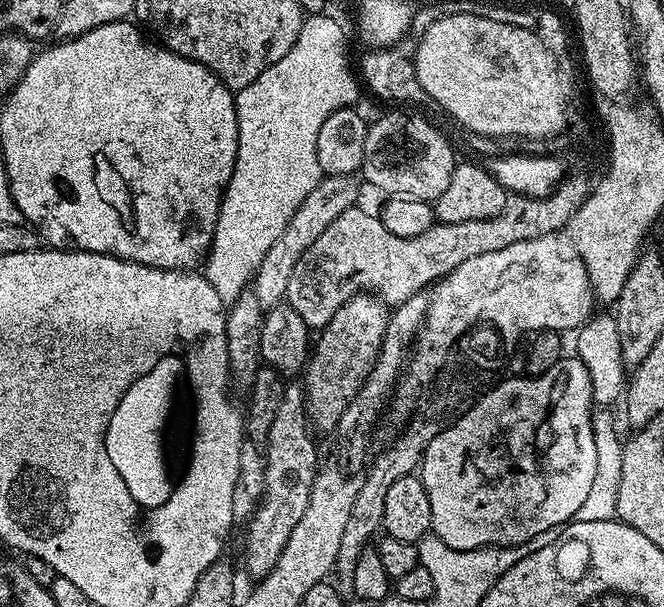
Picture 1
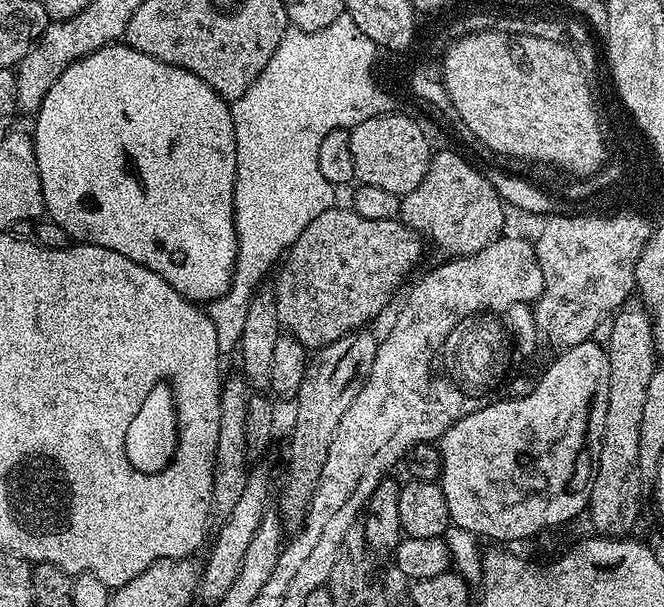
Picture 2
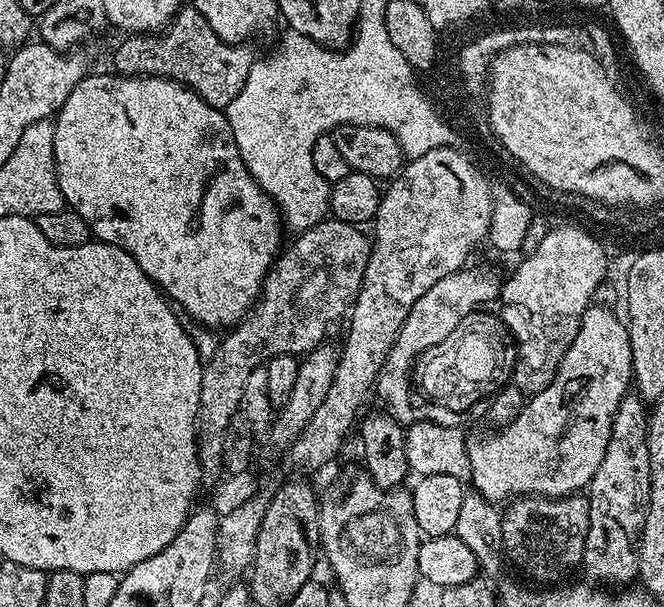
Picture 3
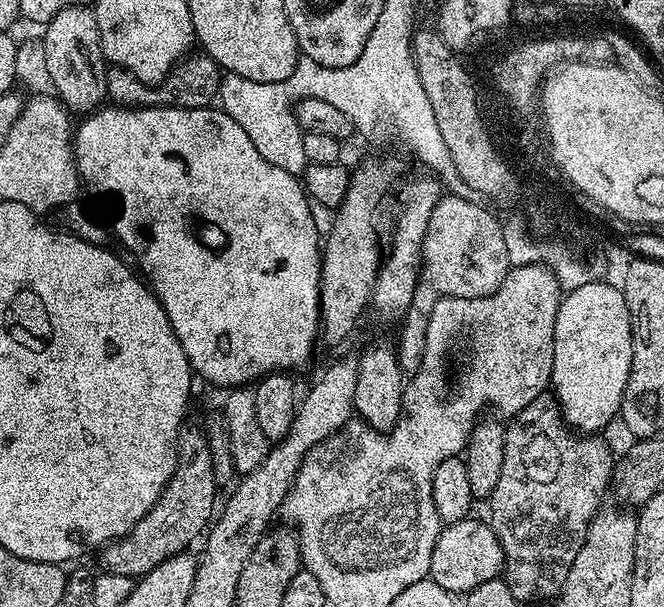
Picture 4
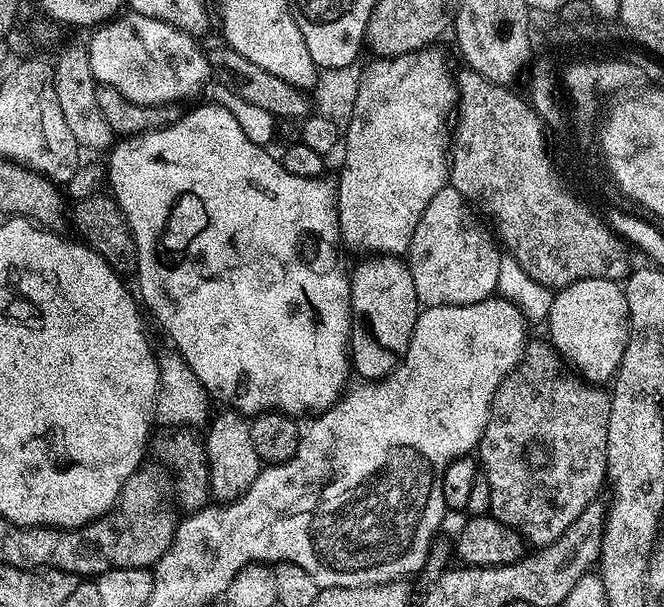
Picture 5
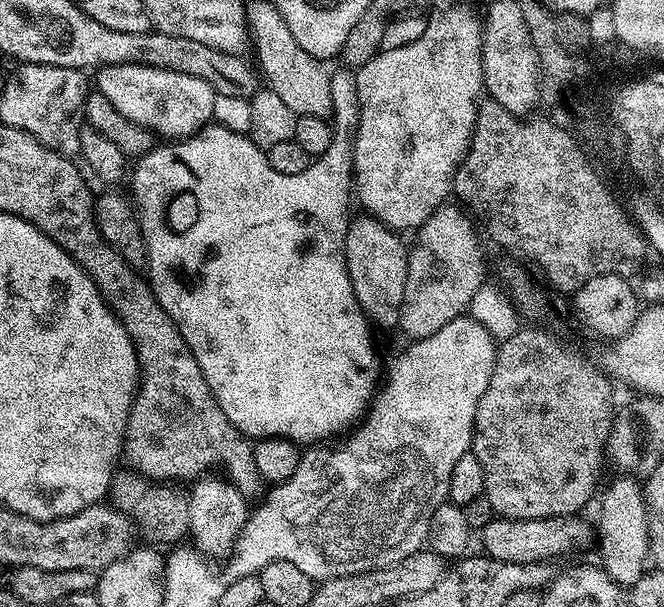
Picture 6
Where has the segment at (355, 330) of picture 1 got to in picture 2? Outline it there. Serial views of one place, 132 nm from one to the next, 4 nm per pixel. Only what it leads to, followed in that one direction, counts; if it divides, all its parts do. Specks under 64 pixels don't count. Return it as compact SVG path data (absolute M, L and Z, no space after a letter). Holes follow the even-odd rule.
M372 330L347 332L309 359L308 369L302 378L302 390L298 390L294 401L296 421L292 424L292 437L288 440L288 481L280 492L278 515L285 529L299 530L304 525L318 478L322 478L322 466L326 466L326 454L330 454L334 430L338 430L338 422L342 422L342 414L346 414L350 402L358 398L358 390L362 390L370 374L370 366L374 366L378 336L368 331Z

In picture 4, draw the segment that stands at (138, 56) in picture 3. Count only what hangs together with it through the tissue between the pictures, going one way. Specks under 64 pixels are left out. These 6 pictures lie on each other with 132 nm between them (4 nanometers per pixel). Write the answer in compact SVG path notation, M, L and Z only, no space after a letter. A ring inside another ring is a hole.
M189 54L169 72L164 83L157 86L143 84L130 70L109 67L106 74L107 99L121 108L206 108L217 99L222 79L222 69L206 54Z

